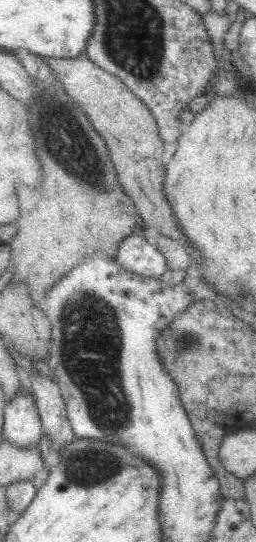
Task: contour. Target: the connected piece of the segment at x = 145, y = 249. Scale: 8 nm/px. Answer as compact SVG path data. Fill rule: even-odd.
M141 230L129 236L120 247L120 254L116 257L124 268L129 268L142 276L158 277L160 279L169 271L169 259L158 246L150 244Z

